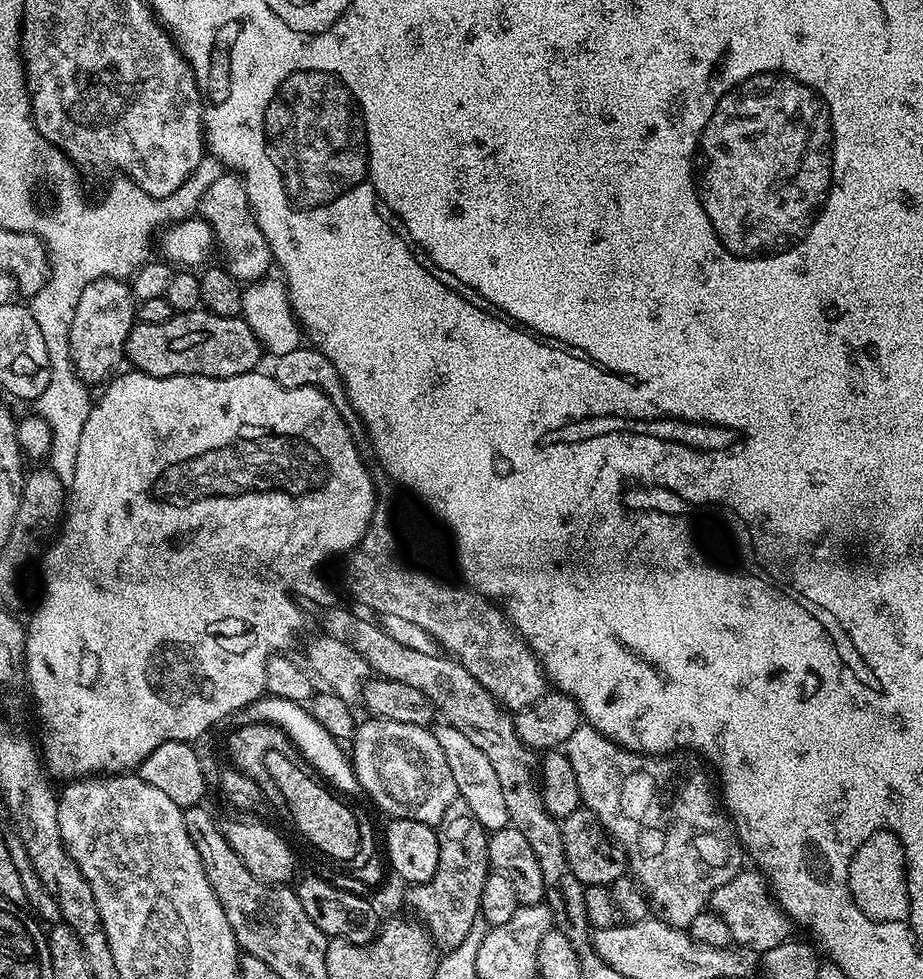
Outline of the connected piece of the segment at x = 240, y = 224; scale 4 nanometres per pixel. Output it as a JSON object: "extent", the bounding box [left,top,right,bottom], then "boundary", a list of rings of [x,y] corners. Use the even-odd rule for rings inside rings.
{"extent":[198,175,274,282],"boundary":[[[239,175],[220,176],[218,182],[214,182],[214,186],[206,190],[206,194],[202,194],[198,216],[211,226],[215,247],[224,255],[222,267],[233,278],[241,282],[263,280],[273,271],[274,261],[270,242],[266,242],[262,230],[256,225],[252,208],[248,204],[244,181]]]}

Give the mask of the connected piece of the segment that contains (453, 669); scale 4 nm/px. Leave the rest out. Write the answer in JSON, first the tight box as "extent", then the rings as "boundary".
{"extent":[323,608,590,950],"boundary":[[[332,608],[324,616],[323,631],[330,638],[344,642],[351,650],[357,651],[377,677],[406,682],[406,686],[422,690],[433,709],[439,715],[441,712],[451,727],[466,734],[466,738],[470,738],[470,742],[474,742],[474,746],[478,746],[478,750],[490,758],[490,766],[494,766],[494,774],[498,774],[498,782],[502,786],[508,823],[526,834],[526,842],[530,842],[530,850],[534,850],[534,858],[538,858],[544,883],[544,900],[553,914],[555,927],[564,932],[566,938],[570,938],[577,950],[587,949],[590,944],[590,925],[586,918],[586,886],[574,878],[574,870],[570,870],[570,862],[566,862],[558,820],[544,805],[537,753],[527,748],[522,738],[518,738],[513,713],[492,697],[486,686],[482,686],[482,682],[478,682],[478,678],[466,670],[466,666],[447,654],[420,654],[417,650],[407,649],[388,637],[379,623],[372,621],[371,624],[352,612]]]}

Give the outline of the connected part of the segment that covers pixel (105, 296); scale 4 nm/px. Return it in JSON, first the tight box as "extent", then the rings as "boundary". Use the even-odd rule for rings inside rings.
{"extent":[68,276,137,385],"boundary":[[[115,276],[90,282],[90,286],[82,290],[82,298],[78,298],[74,318],[68,327],[68,345],[76,372],[85,384],[103,385],[121,367],[120,360],[122,364],[125,359],[126,338],[133,324],[137,323],[136,305],[131,287]]]}

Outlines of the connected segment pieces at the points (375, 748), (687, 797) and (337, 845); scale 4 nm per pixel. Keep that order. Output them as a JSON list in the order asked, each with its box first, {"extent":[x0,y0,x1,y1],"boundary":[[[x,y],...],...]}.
[{"extent":[350,718,458,825],"boundary":[[[379,718],[365,721],[365,724],[364,721],[357,723],[350,741],[350,759],[359,791],[365,792],[392,820],[440,825],[442,814],[450,810],[458,793],[454,774],[450,774],[450,766],[446,766],[446,754],[442,754],[442,746],[438,746],[435,731],[423,724]]]},{"extent":[562,722,746,930],"boundary":[[[587,722],[581,723],[580,728],[574,730],[574,734],[570,734],[570,738],[566,738],[562,751],[568,756],[570,764],[574,768],[583,807],[589,808],[596,815],[598,822],[607,830],[608,835],[623,848],[628,856],[628,872],[634,877],[636,883],[643,888],[651,911],[670,926],[687,930],[690,922],[694,922],[694,918],[698,918],[698,914],[709,907],[714,889],[718,886],[726,886],[726,882],[730,882],[730,878],[737,876],[746,864],[744,845],[736,837],[736,830],[732,827],[732,822],[722,807],[722,800],[717,792],[717,781],[714,779],[713,773],[706,767],[705,761],[696,754],[646,756],[642,752],[631,752],[629,748],[623,748],[621,744],[616,744],[610,738],[606,738],[597,728],[592,727]]]},{"extent":[265,752,359,862],"boundary":[[[271,752],[265,762],[267,773],[286,798],[287,815],[292,815],[296,828],[324,856],[336,862],[352,859],[359,848],[356,813],[343,804],[331,787],[325,786],[307,767],[299,768],[287,752]]]}]

